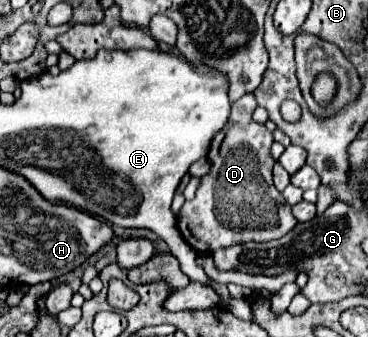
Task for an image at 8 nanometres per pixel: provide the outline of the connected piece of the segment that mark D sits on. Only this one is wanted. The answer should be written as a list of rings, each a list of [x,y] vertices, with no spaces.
[[[252,93],[232,105],[226,127],[210,145],[210,173],[202,177],[196,197],[186,201],[178,213],[182,237],[200,253],[214,253],[248,241],[280,239],[298,223],[292,215],[292,207],[272,183],[274,159],[270,157],[270,145],[274,139],[266,125],[258,125],[252,119],[254,109],[256,101]]]

